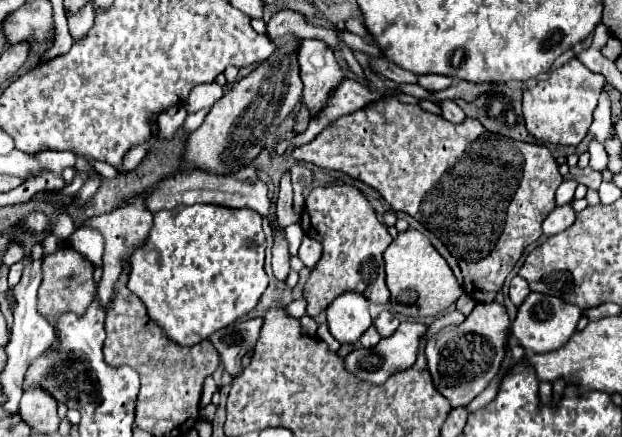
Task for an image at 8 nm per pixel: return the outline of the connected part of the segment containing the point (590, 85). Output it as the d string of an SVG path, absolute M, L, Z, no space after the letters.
M578 59L552 69L546 79L538 79L532 87L524 89L524 121L526 129L544 143L578 145L592 123L592 113L596 109L600 91L604 87L604 75L590 71Z

